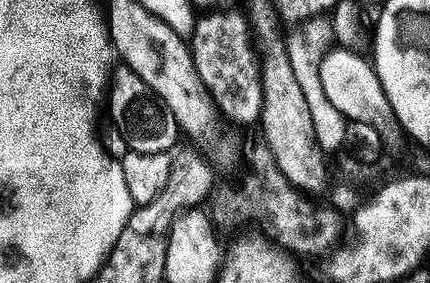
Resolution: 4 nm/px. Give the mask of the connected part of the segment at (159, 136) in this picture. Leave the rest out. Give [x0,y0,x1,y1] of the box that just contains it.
[108,64,180,154]

